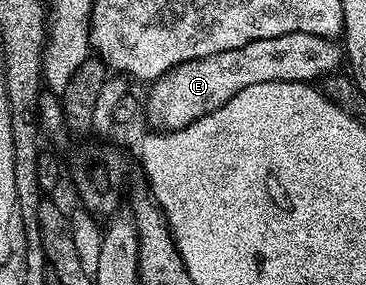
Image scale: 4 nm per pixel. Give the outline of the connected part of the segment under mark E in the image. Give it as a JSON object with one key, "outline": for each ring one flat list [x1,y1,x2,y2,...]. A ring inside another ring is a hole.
{"outline":[[286,32,286,36,266,36,266,40,250,40,242,48,230,48,214,56,192,60,176,66,147,87,146,118,157,131,184,130,202,116,226,104,242,88,250,84,271,82,315,83,331,75,342,62,342,50,333,39,314,36,310,32]]}

